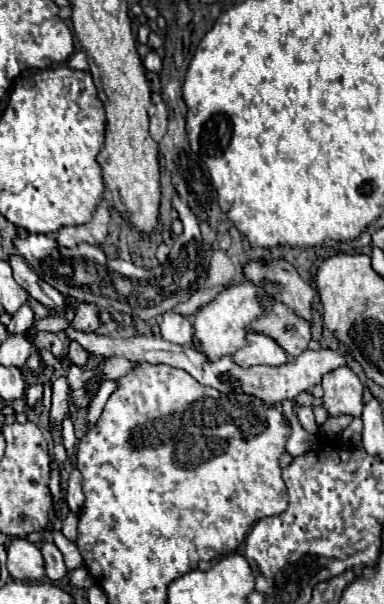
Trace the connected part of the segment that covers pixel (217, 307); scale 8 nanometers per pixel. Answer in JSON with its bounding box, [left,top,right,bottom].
[194,282,268,362]

